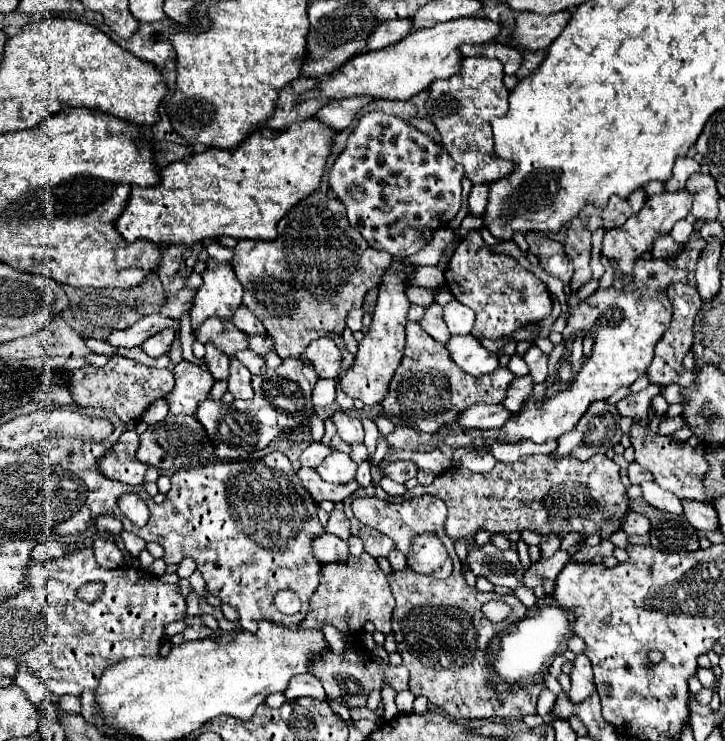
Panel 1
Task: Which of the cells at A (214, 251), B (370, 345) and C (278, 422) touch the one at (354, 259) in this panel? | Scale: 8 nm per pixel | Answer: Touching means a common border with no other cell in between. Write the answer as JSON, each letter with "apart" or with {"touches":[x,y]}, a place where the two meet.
{"A":{"touches":[232,255]},"B":{"touches":[385,272]},"C":{"touches":[292,356]}}

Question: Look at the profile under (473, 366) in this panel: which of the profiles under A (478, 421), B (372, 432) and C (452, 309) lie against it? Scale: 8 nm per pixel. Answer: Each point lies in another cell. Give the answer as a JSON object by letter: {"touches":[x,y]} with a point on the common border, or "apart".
{"A":"apart","B":"apart","C":{"touches":[461,334]}}

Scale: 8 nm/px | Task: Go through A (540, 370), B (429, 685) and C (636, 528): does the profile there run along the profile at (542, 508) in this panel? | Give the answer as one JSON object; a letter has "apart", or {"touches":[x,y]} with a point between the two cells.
{"A":"apart","B":{"touches":[449,538]},"C":{"touches":[623,518]}}

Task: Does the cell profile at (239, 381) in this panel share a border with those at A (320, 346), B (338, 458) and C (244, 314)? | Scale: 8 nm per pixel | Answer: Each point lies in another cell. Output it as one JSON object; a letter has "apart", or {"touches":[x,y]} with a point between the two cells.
{"A":"apart","B":"apart","C":"apart"}

